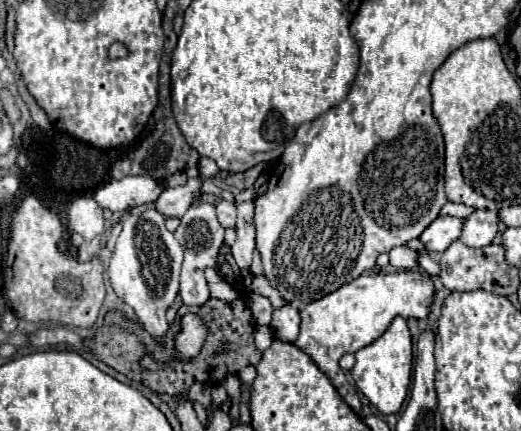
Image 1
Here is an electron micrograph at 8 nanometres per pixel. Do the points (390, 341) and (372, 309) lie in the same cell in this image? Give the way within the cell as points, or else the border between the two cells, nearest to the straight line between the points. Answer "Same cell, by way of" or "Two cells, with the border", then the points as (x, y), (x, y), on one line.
Two cells, with the border (355, 354), (362, 347), (370, 345), (378, 337), (381, 337), (396, 317), (400, 316), (407, 320)

